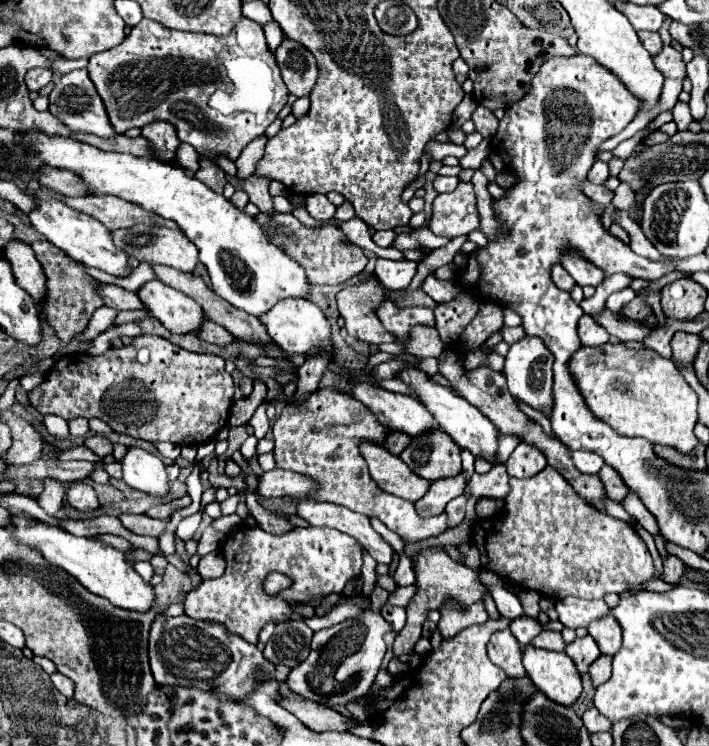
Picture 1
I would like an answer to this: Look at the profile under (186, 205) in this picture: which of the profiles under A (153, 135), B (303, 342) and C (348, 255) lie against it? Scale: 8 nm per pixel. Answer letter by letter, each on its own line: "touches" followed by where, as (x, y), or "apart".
A: touches (162, 161)
B: touches (284, 299)
C: touches (284, 251)

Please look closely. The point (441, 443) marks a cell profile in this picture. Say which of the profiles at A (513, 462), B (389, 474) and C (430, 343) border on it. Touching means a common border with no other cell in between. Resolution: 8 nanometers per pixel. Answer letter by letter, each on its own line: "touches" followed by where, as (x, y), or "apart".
A: apart
B: touches (412, 471)
C: apart

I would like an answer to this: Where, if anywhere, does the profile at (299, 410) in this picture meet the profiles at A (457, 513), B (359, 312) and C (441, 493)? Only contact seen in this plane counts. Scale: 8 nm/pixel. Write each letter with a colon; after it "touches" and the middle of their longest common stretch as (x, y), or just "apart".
A: touches (446, 519)
B: apart
C: touches (426, 517)

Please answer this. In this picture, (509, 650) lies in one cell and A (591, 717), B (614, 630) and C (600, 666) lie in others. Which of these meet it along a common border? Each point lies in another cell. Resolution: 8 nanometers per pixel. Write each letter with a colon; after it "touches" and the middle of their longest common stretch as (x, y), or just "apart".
A: apart
B: apart
C: apart

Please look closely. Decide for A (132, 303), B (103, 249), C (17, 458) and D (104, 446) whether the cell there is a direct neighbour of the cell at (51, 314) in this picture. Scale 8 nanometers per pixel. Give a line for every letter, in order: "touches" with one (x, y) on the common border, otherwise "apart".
A: touches (100, 295)
B: touches (64, 252)
C: apart
D: apart

